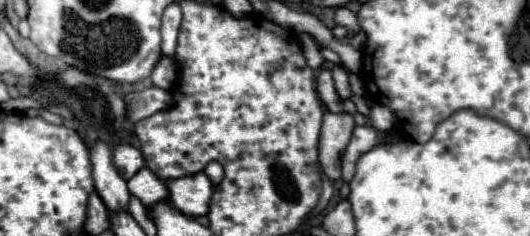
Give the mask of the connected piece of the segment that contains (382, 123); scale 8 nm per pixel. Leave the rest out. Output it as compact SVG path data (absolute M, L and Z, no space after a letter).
M372 105L370 121L372 121L372 127L378 129L378 131L390 131L390 129L394 129L394 115L384 105Z

